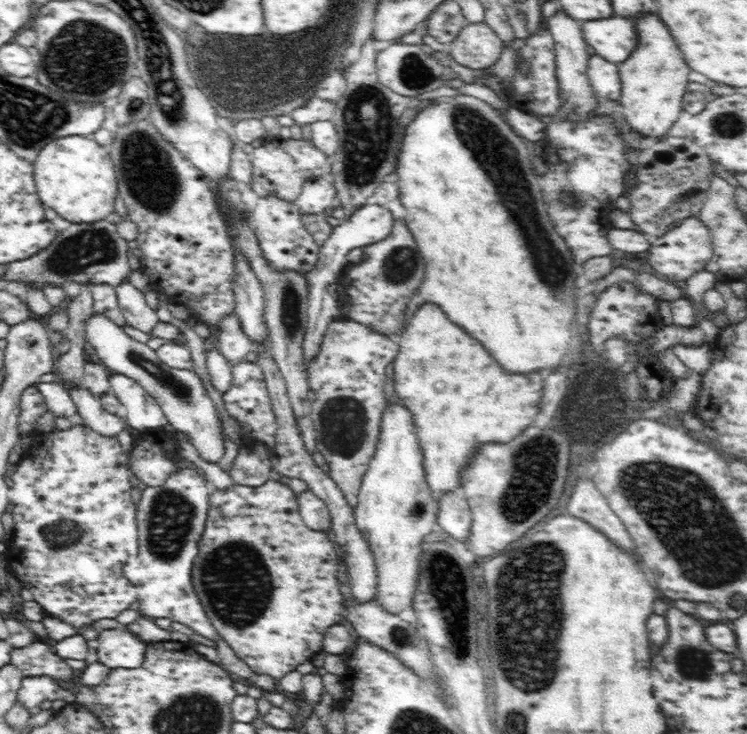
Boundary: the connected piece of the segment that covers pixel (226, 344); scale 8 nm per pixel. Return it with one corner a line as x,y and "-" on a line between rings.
230,312
228,318
221,324
218,329
218,350
220,354
235,363
244,360
246,354
254,351
256,344
251,343
239,326
235,313

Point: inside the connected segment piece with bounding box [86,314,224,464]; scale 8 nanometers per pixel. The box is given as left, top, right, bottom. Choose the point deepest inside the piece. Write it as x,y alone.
180,393

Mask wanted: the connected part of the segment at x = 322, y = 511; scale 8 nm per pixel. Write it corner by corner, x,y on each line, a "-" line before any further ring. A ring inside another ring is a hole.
299,490
299,508
301,517
308,528
328,533
333,530
332,517
326,503
311,490

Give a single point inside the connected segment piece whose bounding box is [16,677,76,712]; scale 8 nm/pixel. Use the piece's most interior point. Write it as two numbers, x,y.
34,691

